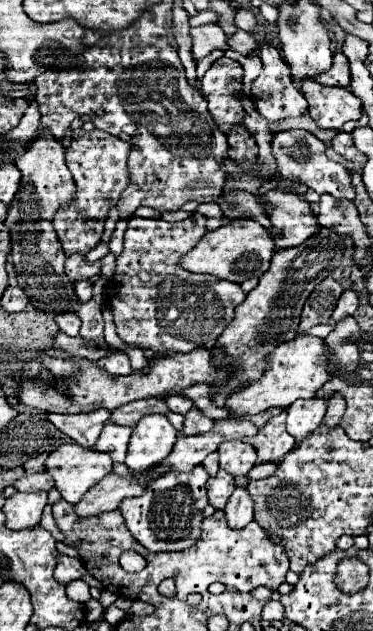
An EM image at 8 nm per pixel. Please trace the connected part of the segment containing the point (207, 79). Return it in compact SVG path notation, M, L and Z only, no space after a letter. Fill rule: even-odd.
M220 57L208 71L206 75L202 77L200 81L200 91L204 95L204 99L208 101L208 111L212 115L212 119L218 123L218 125L238 125L242 123L242 117L244 117L244 109L242 109L242 103L238 99L238 89L242 87L242 67L238 63L232 63L230 59L226 57Z

